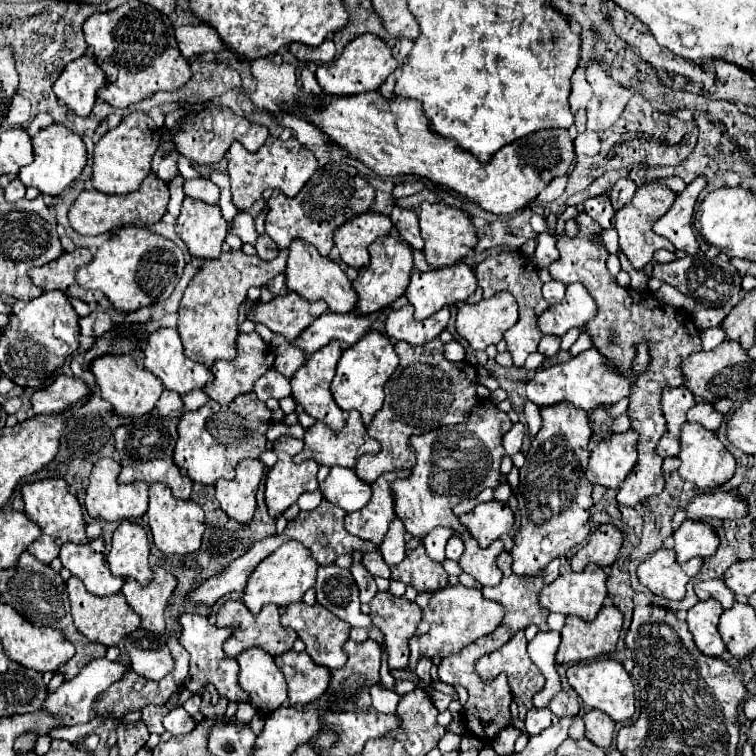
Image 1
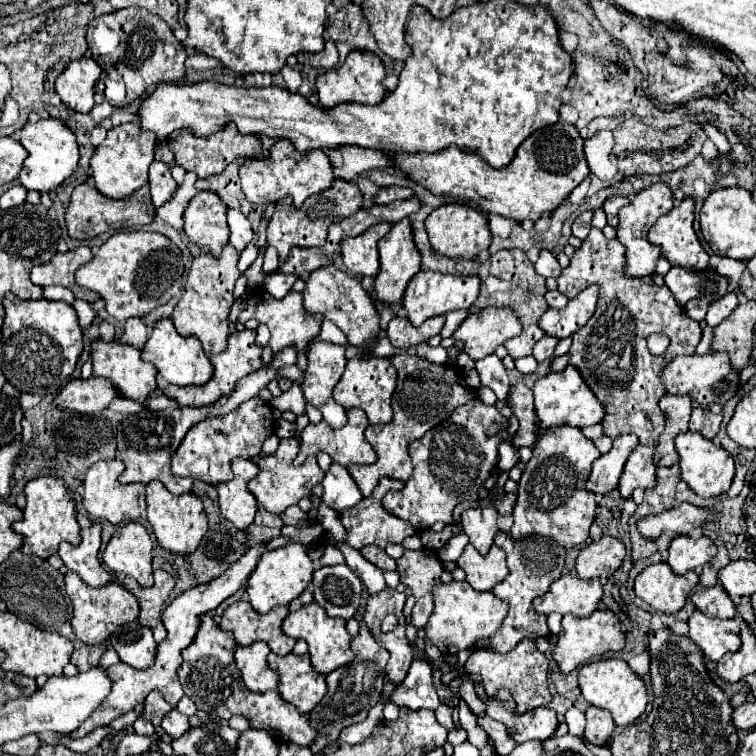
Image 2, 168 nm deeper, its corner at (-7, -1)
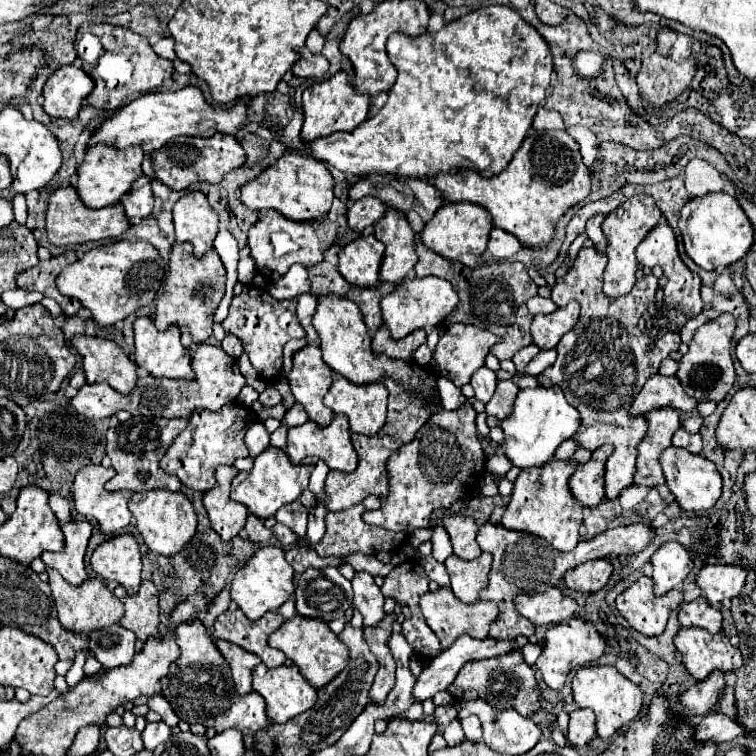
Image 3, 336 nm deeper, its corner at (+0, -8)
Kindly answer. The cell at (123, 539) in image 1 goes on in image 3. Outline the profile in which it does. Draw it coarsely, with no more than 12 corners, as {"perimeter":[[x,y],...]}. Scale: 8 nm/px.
{"perimeter":[[132,534],[102,542],[90,566],[130,596],[140,586],[142,560]]}

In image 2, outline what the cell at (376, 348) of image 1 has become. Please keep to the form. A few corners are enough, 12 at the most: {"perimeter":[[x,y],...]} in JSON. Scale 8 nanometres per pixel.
{"perimeter":[[387,357],[349,359],[333,399],[389,423],[397,371]]}

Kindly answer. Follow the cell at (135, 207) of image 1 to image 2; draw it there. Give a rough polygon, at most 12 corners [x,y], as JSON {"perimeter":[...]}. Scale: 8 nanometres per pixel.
{"perimeter":[[77,185],[67,207],[73,239],[155,219],[149,185],[111,199]]}

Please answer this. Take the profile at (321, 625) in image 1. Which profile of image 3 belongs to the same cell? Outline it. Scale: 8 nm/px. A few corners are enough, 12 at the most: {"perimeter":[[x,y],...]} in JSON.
{"perimeter":[[318,618],[284,622],[268,644],[318,690],[348,664],[348,648]]}

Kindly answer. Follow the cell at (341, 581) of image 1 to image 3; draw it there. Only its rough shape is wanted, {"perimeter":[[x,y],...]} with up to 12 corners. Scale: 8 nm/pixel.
{"perimeter":[[336,566],[308,568],[296,612],[330,622],[352,606]]}

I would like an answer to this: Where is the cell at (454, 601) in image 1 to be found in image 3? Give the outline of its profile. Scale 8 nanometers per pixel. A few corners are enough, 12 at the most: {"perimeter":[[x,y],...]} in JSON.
{"perimeter":[[452,590],[420,596],[426,624],[452,646],[460,634],[488,638],[496,604],[460,602]]}

